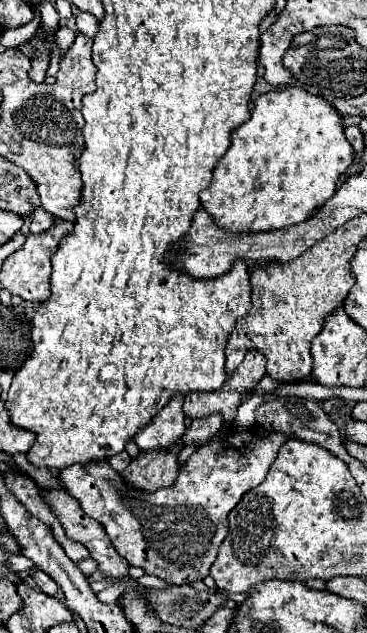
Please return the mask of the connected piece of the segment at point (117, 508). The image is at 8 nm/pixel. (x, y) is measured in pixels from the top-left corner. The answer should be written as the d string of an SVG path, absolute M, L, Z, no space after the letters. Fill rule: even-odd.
M252 426L248 430L226 430L218 436L210 446L198 448L186 466L180 468L180 474L174 486L166 490L158 490L158 494L134 494L134 490L126 490L122 482L118 482L120 474L108 466L108 462L100 462L98 466L68 466L60 472L60 480L66 490L80 502L82 510L98 520L116 552L130 564L142 568L146 574L156 576L168 584L192 584L204 580L210 572L210 566L216 560L218 548L228 534L228 514L242 500L242 496L258 486L272 466L280 446L288 440L288 436L278 434L274 430L266 430L262 426Z

